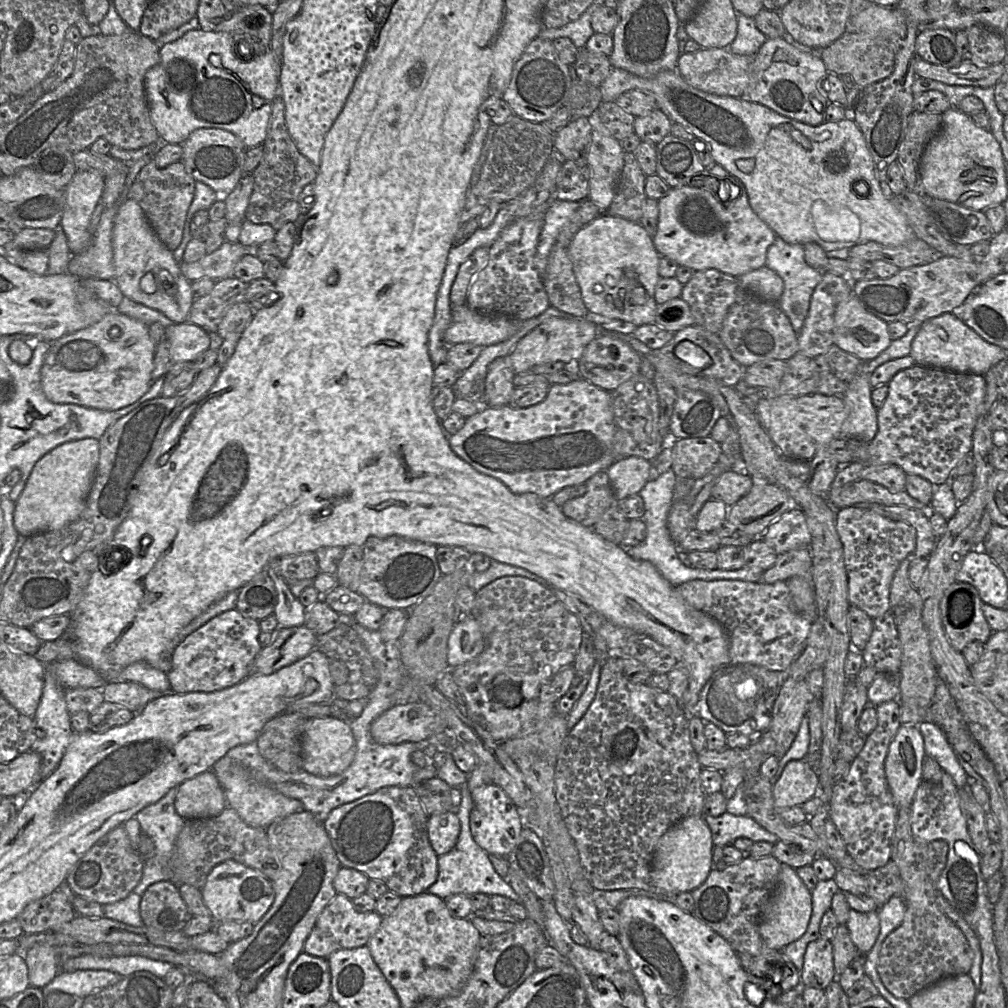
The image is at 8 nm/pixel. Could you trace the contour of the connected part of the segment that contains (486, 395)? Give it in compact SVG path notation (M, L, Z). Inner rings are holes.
M499 357L489 366L484 382L480 406L503 407L508 405L514 391L514 378L510 357Z

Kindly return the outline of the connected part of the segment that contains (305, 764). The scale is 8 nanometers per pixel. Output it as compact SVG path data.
M334 717L311 718L304 725L301 738L302 769L318 777L342 773L353 761L356 742L349 721Z

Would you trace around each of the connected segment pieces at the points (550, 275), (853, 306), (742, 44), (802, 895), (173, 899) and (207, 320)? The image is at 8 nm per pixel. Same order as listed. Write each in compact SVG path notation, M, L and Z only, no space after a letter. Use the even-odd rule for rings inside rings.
M589 198L580 201L577 210L559 232L549 253L545 272L542 276L543 286L550 306L573 317L586 317L589 311L582 299L580 288L573 272L573 265L569 257L569 247L576 233L602 214L603 212Z
M853 283L851 285L852 295L841 301L834 313L834 345L864 362L869 362L887 349L892 340L889 335L888 324L862 307L853 295Z
M736 11L737 35L728 46L732 53L754 56L766 42L766 37L756 26L755 19Z
M781 863L778 883L763 906L759 934L768 949L782 950L789 943L799 939L806 931L812 912L811 891L796 873L796 869Z
M169 880L146 889L141 896L140 916L143 925L161 931L181 931L192 918L178 885Z
M233 277L216 281L209 294L194 300L187 322L208 333L217 333L226 311L234 304L245 302L247 288L248 284Z

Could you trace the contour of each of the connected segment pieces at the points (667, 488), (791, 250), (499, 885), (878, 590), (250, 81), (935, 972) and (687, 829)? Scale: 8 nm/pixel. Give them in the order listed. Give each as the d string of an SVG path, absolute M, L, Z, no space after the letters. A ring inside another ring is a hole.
M670 469L654 480L649 480L643 489L639 492L639 496L644 502L645 512L642 517L646 525L646 537L644 541L634 547L624 548L625 551L636 560L646 560L651 562L661 576L671 585L677 587L682 583L691 580L741 580L749 582L758 582L761 579L763 572L752 572L749 569L738 569L733 571L726 570L705 570L685 566L678 558L678 545L672 540L668 526L667 518L669 510L673 504L673 492L679 479Z
M779 236L775 237L774 242L768 248L766 266L783 280L784 290L778 300L778 304L784 314L789 318L793 330L798 335L801 332L804 319L807 316L813 291L821 282L825 271L817 271L805 262L802 244L789 244ZM796 304L802 306L801 314L796 315L793 312L793 306Z
M466 783L454 788L459 788L462 796L459 807L455 809L460 821L460 835L454 848L448 853L438 857L437 880L428 888L426 893L436 895L443 900L455 894L470 896L475 893L483 893L488 896L501 895L511 899L513 902L520 902L519 896L515 893L507 880L501 878L495 871L488 854L474 841L470 830L472 797Z
M854 506L836 510L836 531L843 547L843 560L848 581L849 604L864 611L871 619L890 611L890 585L900 563L914 550L916 530L906 522L893 521L869 509Z
M201 29L190 30L179 39L167 43L159 48L160 62L151 67L145 74L144 87L150 108L151 120L158 135L168 144L181 144L189 135L199 128L218 128L229 131L236 135L246 148L257 147L263 144L275 99L279 96L279 63L277 63L273 52L270 50L263 55L254 56L250 60L239 59L235 54L235 37L227 32L205 32Z
M910 807L899 808L891 839L893 860L905 883L906 912L899 927L890 932L881 944L877 972L886 989L897 998L909 1000L914 994L937 981L967 974L972 964L972 950L959 927L936 903L937 883L948 853L944 840L925 842L916 839L910 825Z
M689 816L671 826L658 840L651 858L650 883L660 892L691 892L708 877L712 867L713 841L704 816Z

